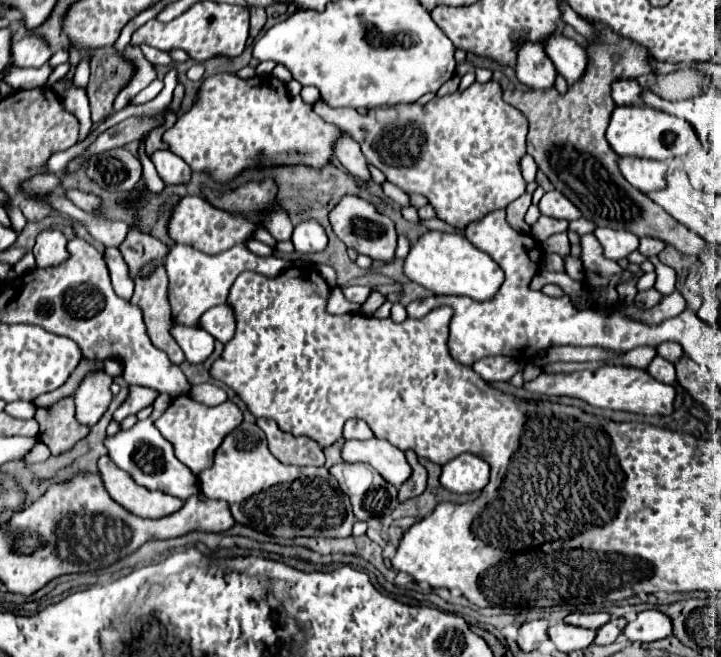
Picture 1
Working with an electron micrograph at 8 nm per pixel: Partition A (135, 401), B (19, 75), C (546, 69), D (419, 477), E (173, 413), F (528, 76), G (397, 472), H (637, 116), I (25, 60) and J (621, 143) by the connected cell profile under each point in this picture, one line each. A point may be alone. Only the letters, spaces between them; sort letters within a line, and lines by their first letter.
A
B
C F
D
E
G
H J
I

